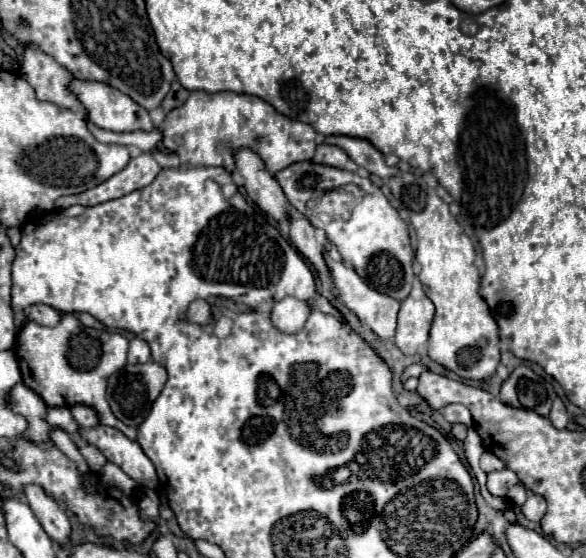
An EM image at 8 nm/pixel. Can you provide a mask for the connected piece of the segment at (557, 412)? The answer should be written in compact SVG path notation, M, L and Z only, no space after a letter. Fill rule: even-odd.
M557 397L553 401L553 407L551 407L551 413L549 413L549 419L551 423L557 427L557 429L565 429L567 427L567 421L569 421L569 415L567 415L567 409L563 405L563 401Z

